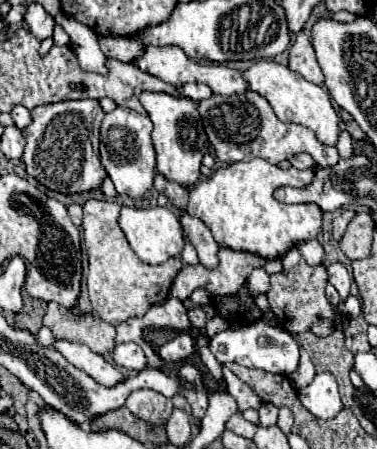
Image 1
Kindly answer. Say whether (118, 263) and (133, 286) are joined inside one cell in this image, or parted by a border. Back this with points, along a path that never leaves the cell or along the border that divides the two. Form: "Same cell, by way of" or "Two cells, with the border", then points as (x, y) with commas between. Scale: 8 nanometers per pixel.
Same cell, by way of (125, 278)

